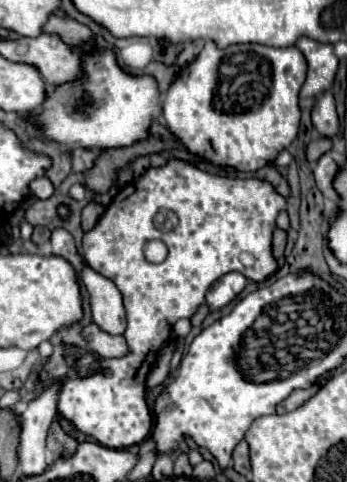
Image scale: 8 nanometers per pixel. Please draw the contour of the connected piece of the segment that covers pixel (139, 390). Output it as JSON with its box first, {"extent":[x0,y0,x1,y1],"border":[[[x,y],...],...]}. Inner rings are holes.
{"extent":[41,158,287,448],"border":[[[169,158],[165,166],[149,168],[143,176],[121,188],[101,214],[97,226],[83,236],[83,256],[87,266],[113,280],[123,294],[127,312],[127,330],[123,336],[131,354],[103,360],[109,376],[77,378],[73,362],[81,356],[81,350],[55,342],[41,380],[47,386],[55,378],[65,378],[59,392],[59,414],[79,432],[93,436],[107,448],[141,444],[151,432],[145,378],[157,350],[169,340],[171,326],[179,318],[191,318],[195,314],[205,302],[205,292],[217,278],[229,272],[241,272],[253,282],[263,282],[277,270],[277,262],[271,256],[271,236],[281,210],[287,210],[287,198],[269,182],[209,174],[181,158]],[[151,240],[163,240],[169,248],[161,264],[147,262],[143,254],[145,244]],[[245,252],[249,254],[249,268],[239,260]]]}

